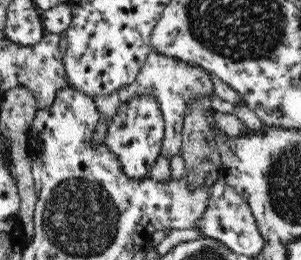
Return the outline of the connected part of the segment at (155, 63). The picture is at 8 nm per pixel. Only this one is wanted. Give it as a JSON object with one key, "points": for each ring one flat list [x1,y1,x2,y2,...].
{"points":[[152,49,147,56,146,62,140,69,136,80,132,84,120,88,117,94,121,102,130,101,132,96,140,96,140,94,150,94,157,98,165,122,161,152,166,157,172,158,181,152,183,112,186,110,187,101,192,96,201,96,207,99,210,94,214,94,214,86,208,71,197,65,181,61,168,54,162,54,160,51]]}

